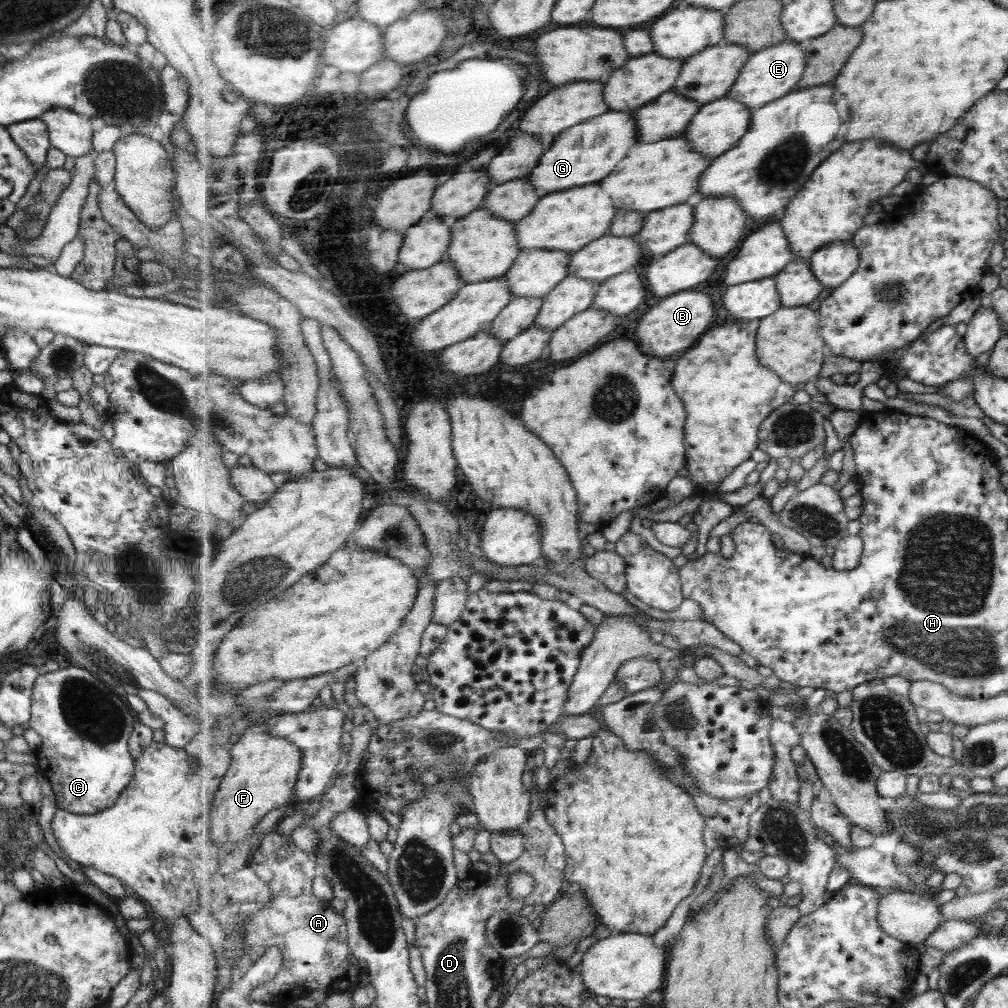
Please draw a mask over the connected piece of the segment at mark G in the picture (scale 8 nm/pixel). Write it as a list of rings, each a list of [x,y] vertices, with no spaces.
[[[611,109],[611,112],[602,117],[564,130],[557,138],[550,141],[547,151],[531,174],[530,180],[533,185],[536,185],[536,190],[546,195],[600,183],[600,180],[604,180],[618,168],[618,164],[638,144],[640,140],[638,126],[635,112],[614,112],[614,109]]]

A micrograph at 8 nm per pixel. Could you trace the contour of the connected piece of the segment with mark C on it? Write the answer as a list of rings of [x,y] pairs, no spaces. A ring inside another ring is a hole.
[[[70,666],[56,672],[46,672],[34,681],[31,696],[31,715],[25,727],[36,730],[42,738],[41,746],[36,749],[39,773],[51,782],[58,810],[71,814],[98,814],[114,806],[135,771],[135,760],[130,754],[129,738],[138,713],[127,701],[126,694],[119,692],[92,675],[88,670]]]

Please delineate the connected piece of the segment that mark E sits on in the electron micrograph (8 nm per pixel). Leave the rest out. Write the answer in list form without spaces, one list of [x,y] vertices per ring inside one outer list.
[[[791,40],[752,53],[748,65],[744,67],[743,74],[740,75],[739,81],[736,82],[729,96],[747,104],[754,110],[795,92],[799,88],[799,83],[803,81],[808,67],[807,55],[802,46],[803,44]]]

